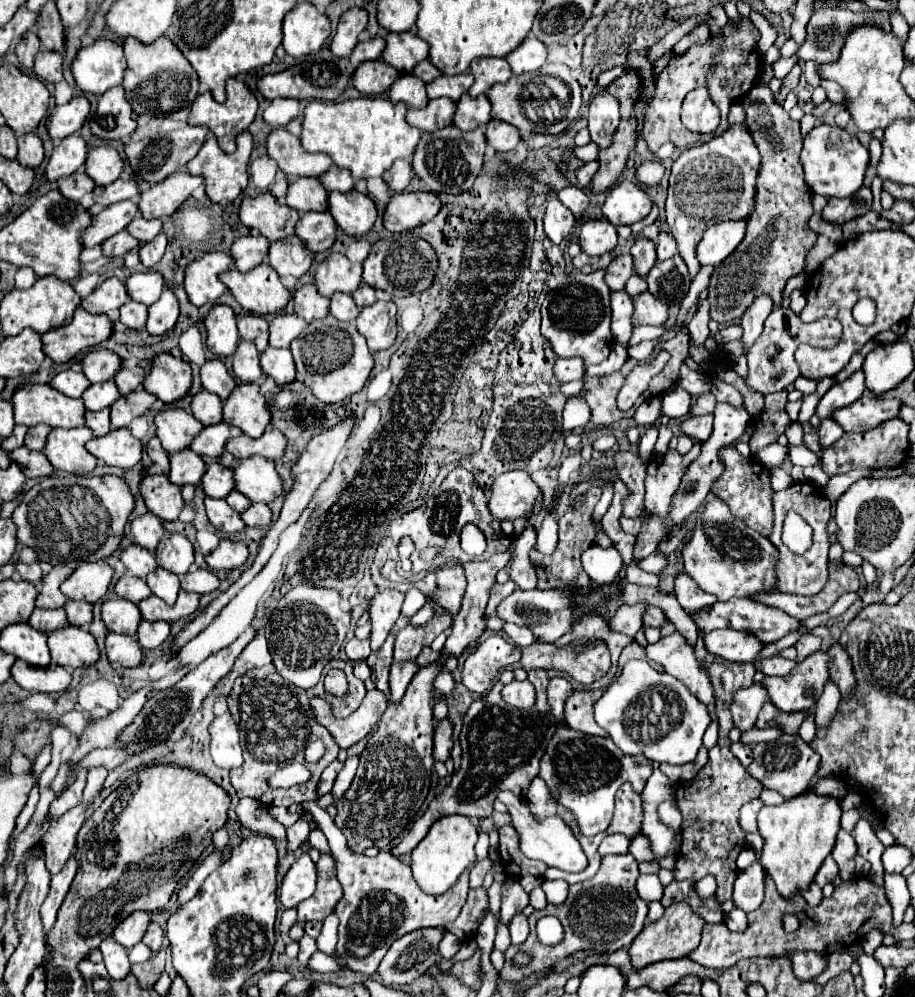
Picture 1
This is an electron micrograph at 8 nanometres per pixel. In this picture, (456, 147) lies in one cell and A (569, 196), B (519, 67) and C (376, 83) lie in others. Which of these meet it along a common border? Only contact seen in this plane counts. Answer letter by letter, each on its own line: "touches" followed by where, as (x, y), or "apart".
A: apart
B: apart
C: apart

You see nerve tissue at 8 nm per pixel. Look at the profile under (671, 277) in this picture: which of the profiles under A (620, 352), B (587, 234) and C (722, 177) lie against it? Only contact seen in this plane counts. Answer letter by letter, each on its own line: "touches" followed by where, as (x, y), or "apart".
A: apart
B: apart
C: touches (685, 264)

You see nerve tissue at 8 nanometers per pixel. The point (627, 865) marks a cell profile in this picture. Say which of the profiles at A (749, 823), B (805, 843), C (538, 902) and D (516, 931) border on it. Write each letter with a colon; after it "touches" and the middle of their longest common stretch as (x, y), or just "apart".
A: apart
B: apart
C: touches (542, 908)
D: touches (528, 931)

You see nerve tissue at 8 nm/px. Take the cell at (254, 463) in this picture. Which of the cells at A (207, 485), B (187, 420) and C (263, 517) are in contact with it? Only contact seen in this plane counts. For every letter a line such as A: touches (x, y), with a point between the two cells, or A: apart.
A: touches (233, 478)
B: apart
C: touches (260, 502)

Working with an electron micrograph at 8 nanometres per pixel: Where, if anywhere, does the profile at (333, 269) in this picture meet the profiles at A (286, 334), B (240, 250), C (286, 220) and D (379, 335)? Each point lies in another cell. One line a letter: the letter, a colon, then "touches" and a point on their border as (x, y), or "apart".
A: apart
B: apart
C: apart
D: apart

